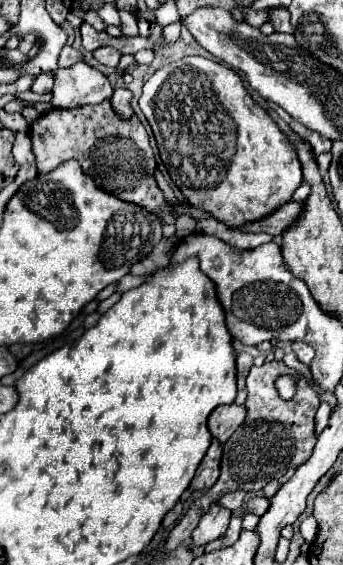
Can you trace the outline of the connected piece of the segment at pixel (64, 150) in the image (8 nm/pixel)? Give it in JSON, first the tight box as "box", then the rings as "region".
{"box":[29,100,209,220],"region":[[[109,100],[97,106],[79,106],[75,110],[55,108],[43,114],[31,126],[29,132],[31,132],[33,152],[37,156],[37,168],[41,174],[47,174],[59,164],[73,158],[83,166],[83,172],[97,182],[97,186],[101,186],[103,190],[115,194],[125,202],[133,202],[149,212],[169,210],[173,214],[189,214],[195,220],[209,218],[207,212],[195,210],[193,206],[183,208],[183,206],[167,204],[163,192],[157,188],[157,182],[153,178],[155,154],[149,146],[149,136],[143,124],[139,122],[137,116],[133,116],[131,120],[121,120],[111,108]]]}

